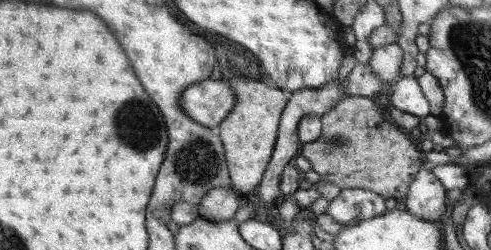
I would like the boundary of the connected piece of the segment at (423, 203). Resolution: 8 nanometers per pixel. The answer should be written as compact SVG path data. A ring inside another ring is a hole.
M429 166L421 167L411 182L405 199L405 207L415 217L423 221L441 221L445 213L446 193L443 184L429 172Z

